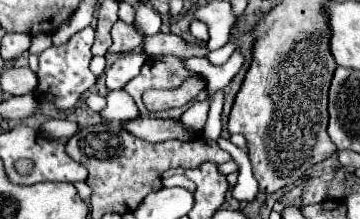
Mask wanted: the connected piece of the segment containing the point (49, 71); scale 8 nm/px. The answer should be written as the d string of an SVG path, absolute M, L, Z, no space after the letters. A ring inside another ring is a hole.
M86 26L84 30L76 32L66 44L60 46L50 46L40 54L38 62L38 86L34 90L34 96L38 98L40 104L48 102L56 110L72 110L80 96L96 82L96 76L90 72L90 60L92 60L92 42L94 42L94 28Z

